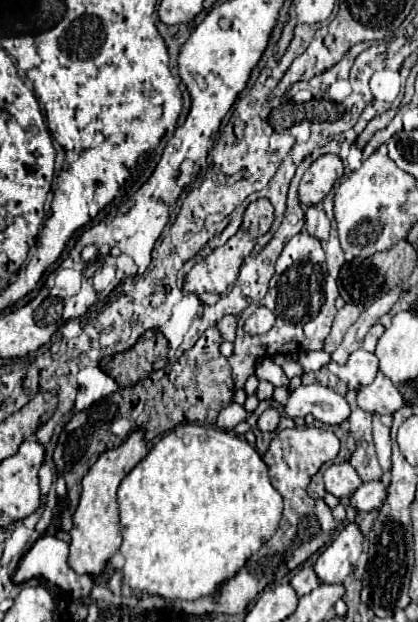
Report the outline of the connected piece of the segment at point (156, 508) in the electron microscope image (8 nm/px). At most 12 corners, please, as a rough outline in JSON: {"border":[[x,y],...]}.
{"border":[[209,425],[121,481],[123,581],[213,595],[273,537],[261,455]]}

